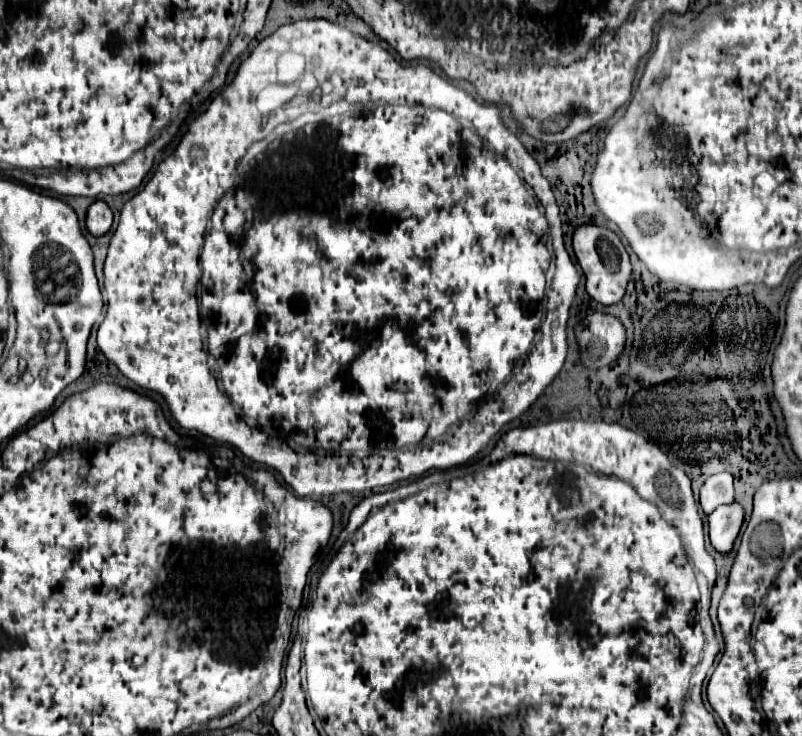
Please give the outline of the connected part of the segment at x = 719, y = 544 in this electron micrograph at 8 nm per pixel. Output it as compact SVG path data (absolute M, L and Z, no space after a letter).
M732 503L726 507L718 507L712 515L708 515L708 527L710 527L710 543L718 553L730 553L740 527L744 521L742 505Z

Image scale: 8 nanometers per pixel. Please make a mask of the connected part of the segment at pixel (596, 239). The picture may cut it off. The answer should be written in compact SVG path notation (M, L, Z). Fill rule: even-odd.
M588 223L588 225L578 225L574 229L572 247L574 247L574 255L584 271L588 295L602 305L618 303L624 297L626 285L630 281L630 259L628 259L628 251L626 251L622 239L608 227Z

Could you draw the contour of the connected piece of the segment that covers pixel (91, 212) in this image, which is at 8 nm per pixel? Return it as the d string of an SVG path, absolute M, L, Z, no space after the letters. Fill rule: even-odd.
M94 201L88 207L86 225L88 225L92 235L104 235L110 229L110 225L112 225L112 211L110 211L110 207L104 201Z

